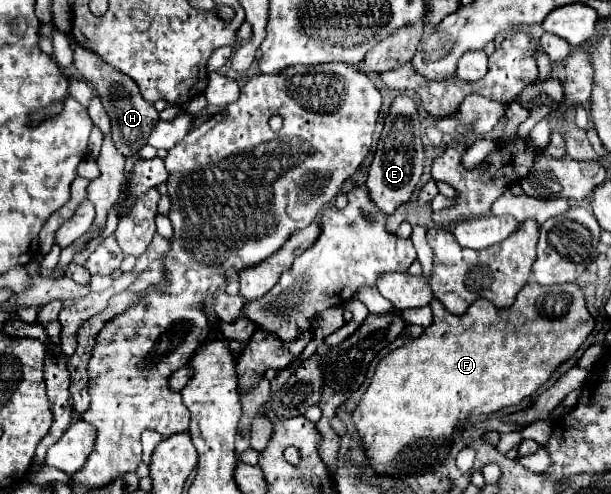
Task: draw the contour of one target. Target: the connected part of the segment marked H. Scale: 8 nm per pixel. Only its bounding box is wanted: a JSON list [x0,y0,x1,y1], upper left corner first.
[74,47,158,159]

